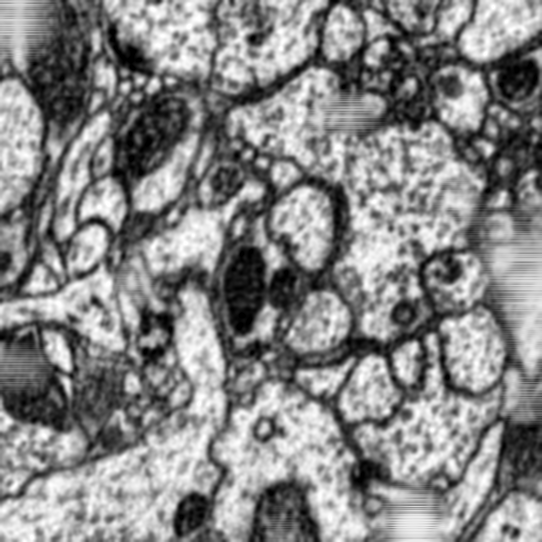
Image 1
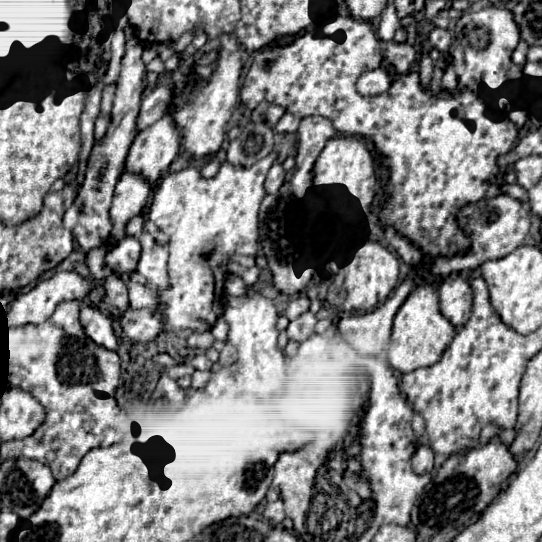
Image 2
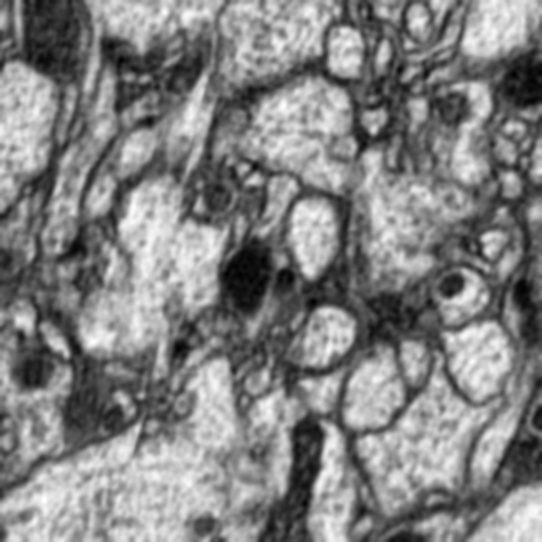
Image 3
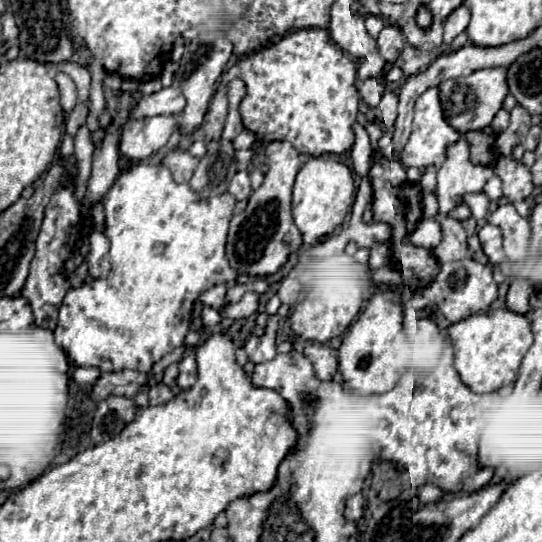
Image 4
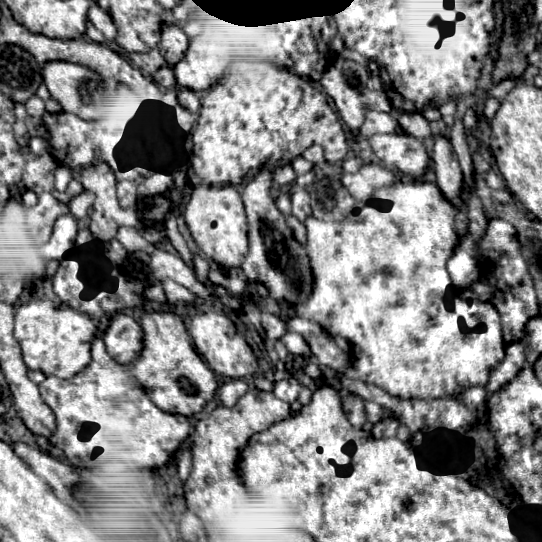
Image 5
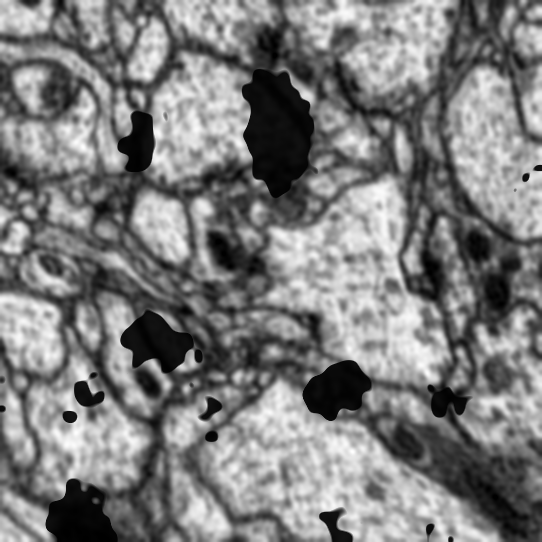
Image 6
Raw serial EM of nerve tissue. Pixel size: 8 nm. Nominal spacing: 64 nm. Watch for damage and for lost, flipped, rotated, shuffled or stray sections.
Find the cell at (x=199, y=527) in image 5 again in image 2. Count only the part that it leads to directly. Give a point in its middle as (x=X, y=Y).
(x=423, y=464)

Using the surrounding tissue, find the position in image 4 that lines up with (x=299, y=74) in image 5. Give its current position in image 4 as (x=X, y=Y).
(x=261, y=40)

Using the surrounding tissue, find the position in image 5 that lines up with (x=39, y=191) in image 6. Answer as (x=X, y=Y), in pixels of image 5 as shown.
(x=87, y=187)

